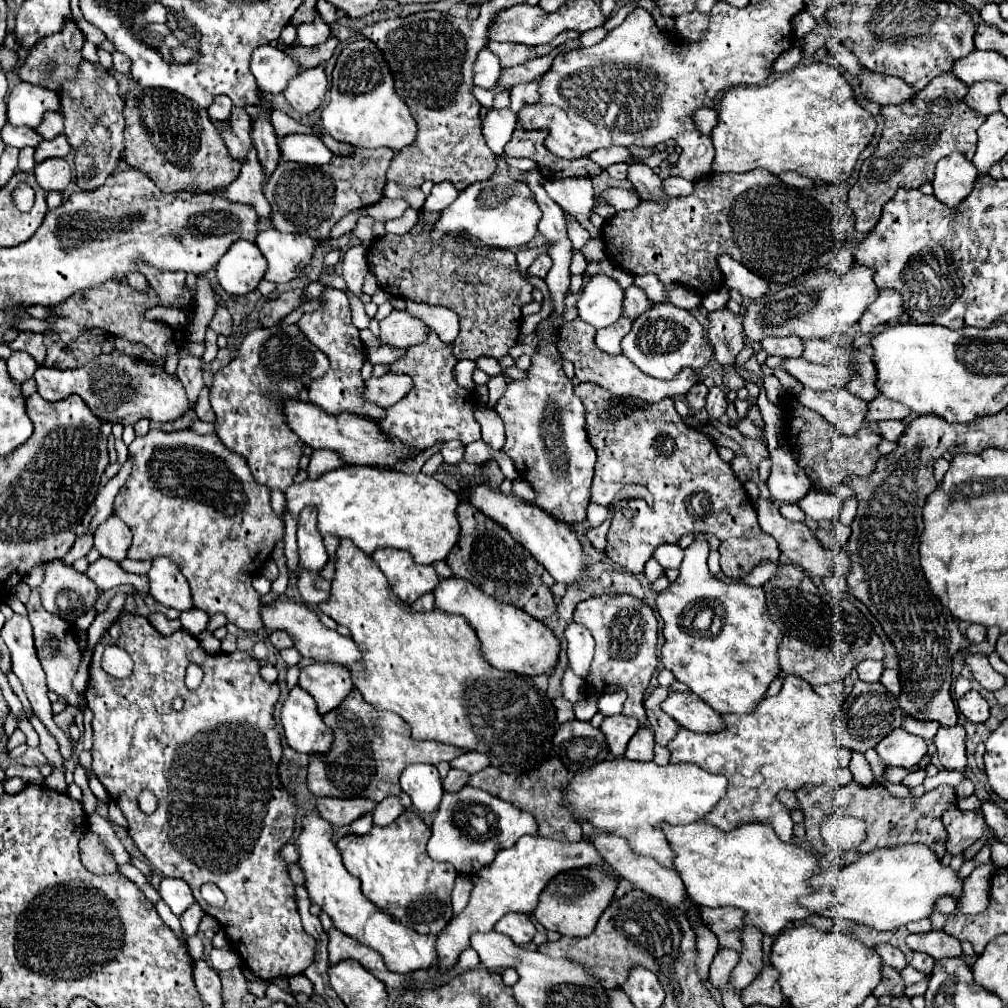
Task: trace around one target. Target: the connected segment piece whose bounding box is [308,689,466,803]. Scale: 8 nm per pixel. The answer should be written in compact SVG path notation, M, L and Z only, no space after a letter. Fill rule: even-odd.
M352 689L340 707L326 713L324 723L332 727L334 743L328 753L310 755L308 787L316 797L366 797L380 803L388 795L402 793L398 777L406 765L450 763L454 757L466 753L466 749L436 741L414 741L410 737L410 727L402 721L402 717L390 711L374 709L364 701L358 689Z

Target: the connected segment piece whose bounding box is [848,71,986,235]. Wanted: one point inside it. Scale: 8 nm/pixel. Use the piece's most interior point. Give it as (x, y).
(917, 134)

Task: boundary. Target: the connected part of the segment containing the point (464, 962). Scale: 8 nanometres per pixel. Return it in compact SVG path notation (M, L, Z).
M473 948L465 949L457 963L457 967L461 970L469 970L478 967L480 964L480 958Z

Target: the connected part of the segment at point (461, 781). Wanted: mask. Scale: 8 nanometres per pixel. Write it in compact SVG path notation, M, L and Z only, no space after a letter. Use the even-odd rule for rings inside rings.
M450 769L450 771L448 771L448 777L442 781L444 791L456 793L456 791L460 791L460 789L468 783L468 779L470 779L470 775L468 775L468 773L458 771L458 769Z

